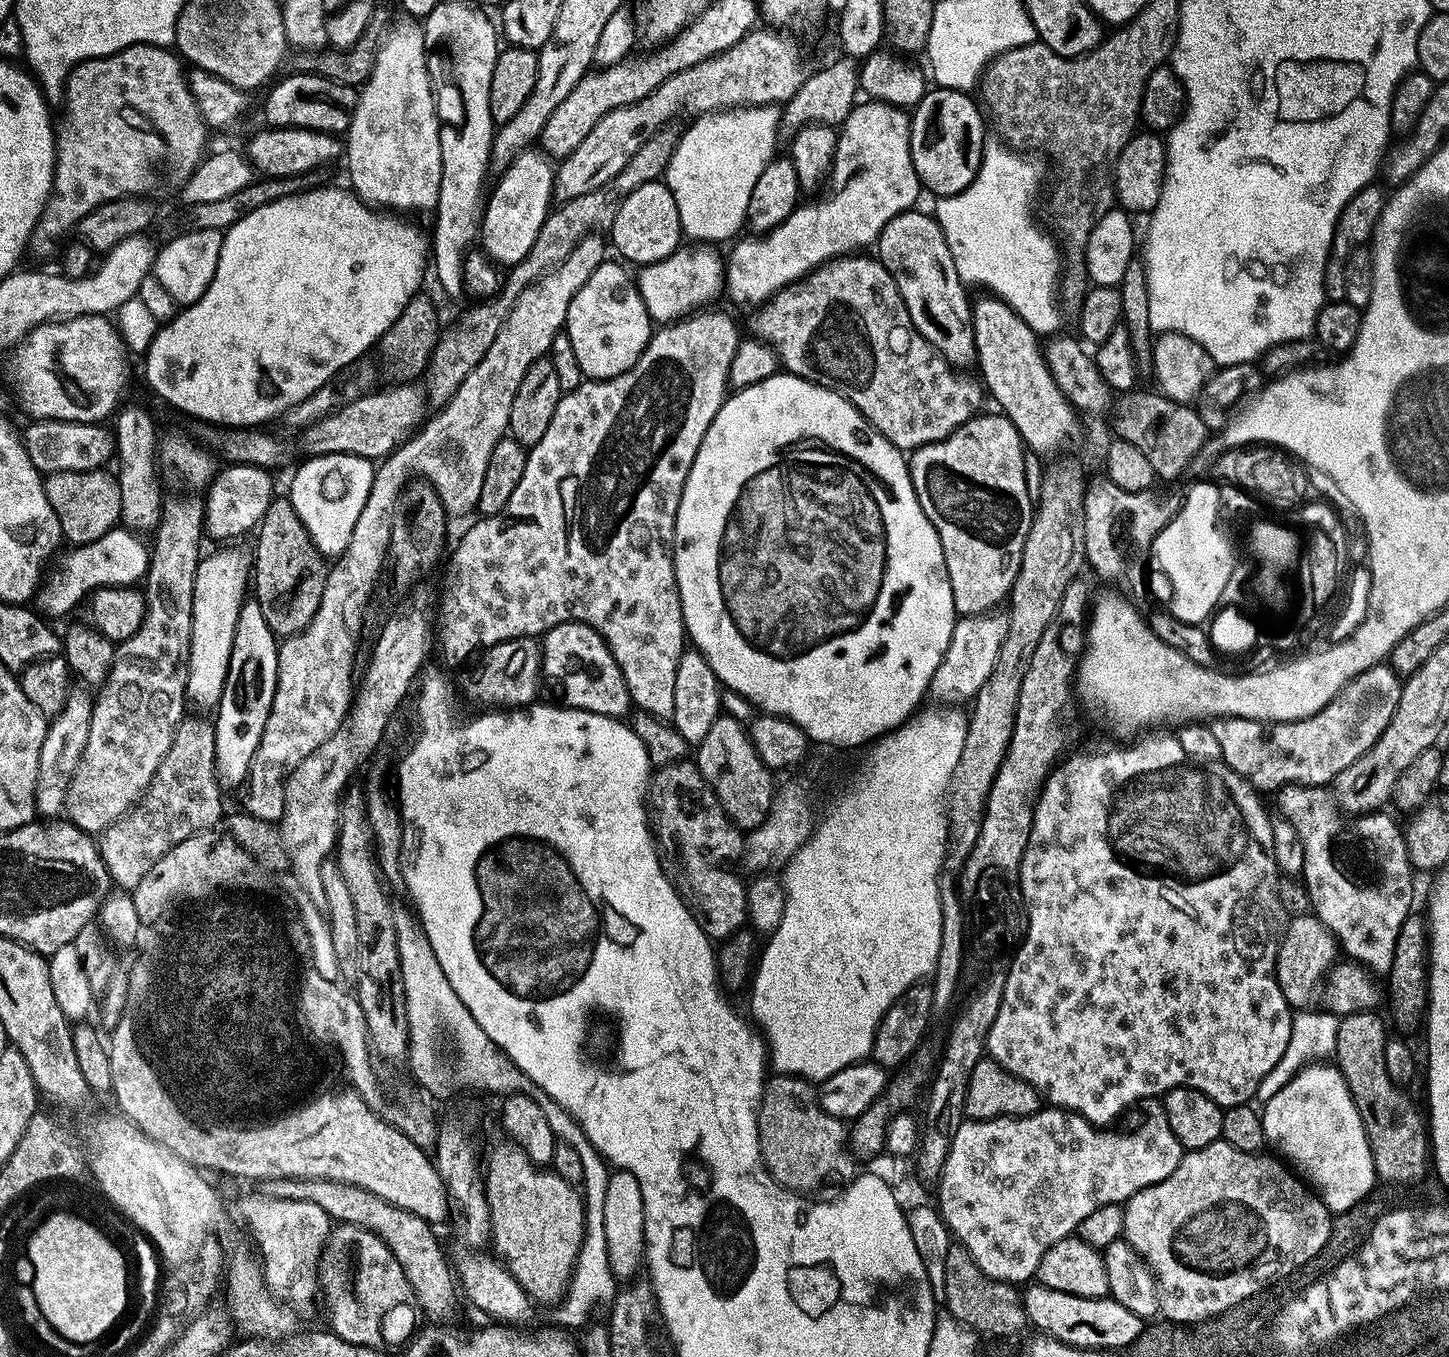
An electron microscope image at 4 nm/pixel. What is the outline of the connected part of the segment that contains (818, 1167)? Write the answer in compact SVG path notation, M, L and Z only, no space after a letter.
M772 1074L767 1077L756 1125L760 1131L760 1155L764 1167L782 1187L789 1188L791 1192L812 1194L808 1192L815 1188L824 1188L827 1184L847 1186L856 1179L858 1160L850 1147L850 1132L845 1121L822 1110L817 1089L802 1076Z

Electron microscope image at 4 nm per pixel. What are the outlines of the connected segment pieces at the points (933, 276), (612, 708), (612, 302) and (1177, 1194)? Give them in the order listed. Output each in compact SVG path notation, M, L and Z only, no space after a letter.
M918 208L900 212L880 232L876 243L876 254L883 265L890 270L891 276L910 310L910 318L922 334L922 338L926 338L932 343L954 366L968 366L968 363L971 365L976 358L976 342L972 325L972 304L970 299L968 300L969 289L961 275L958 274L953 252L949 248L948 240L935 215L920 212Z
M567 620L565 624L554 626L549 632L545 632L540 640L540 671L543 679L553 688L560 692L559 703L566 708L577 708L586 710L594 714L603 716L615 716L624 718L629 715L632 696L628 693L626 682L622 678L622 670L618 662L614 662L614 654L606 646L606 642L588 624L583 624L581 620Z
M600 264L570 302L566 331L578 357L578 366L582 366L590 380L612 380L630 370L644 353L654 331L654 321L642 302L633 273L631 276L629 269L620 264Z
M1218 1139L1210 1146L1202 1146L1193 1152L1185 1151L1178 1170L1174 1170L1170 1178L1166 1178L1161 1184L1146 1186L1146 1190L1138 1190L1138 1194L1134 1194L1124 1204L1123 1239L1145 1260L1149 1271L1156 1277L1159 1291L1162 1293L1159 1311L1169 1321L1178 1324L1200 1324L1204 1320L1212 1319L1213 1316L1221 1316L1235 1304L1242 1304L1246 1300L1253 1299L1257 1294L1263 1293L1267 1289L1264 1287L1271 1280L1276 1280L1279 1276L1281 1278L1291 1276L1296 1269L1310 1262L1310 1258L1314 1258L1318 1250L1322 1250L1322 1246L1326 1246L1326 1238L1330 1238L1332 1229L1333 1213L1328 1211L1328 1207L1322 1203L1315 1191L1287 1163L1281 1162L1275 1155L1272 1155L1273 1157L1268 1155L1234 1150L1234 1146L1230 1146L1225 1140Z

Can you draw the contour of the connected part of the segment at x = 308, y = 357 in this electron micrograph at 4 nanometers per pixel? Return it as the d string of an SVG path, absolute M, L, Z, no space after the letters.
M331 186L316 187L306 192L300 192L294 196L284 196L278 202L270 202L266 206L258 206L258 210L254 210L250 214L246 214L246 218L242 218L232 228L224 232L224 241L222 242L222 254L220 255L220 265L214 274L214 278L210 282L210 286L206 290L206 294L202 294L202 298L195 300L193 304L181 307L173 320L167 321L163 326L157 327L156 337L154 342L148 348L144 360L144 376L148 379L148 384L169 404L172 408L177 408L180 412L185 412L188 416L197 416L200 420L209 420L212 424L220 424L216 426L226 426L222 424L233 424L232 428L236 430L252 430L257 426L264 426L267 420L283 417L284 411L290 406L294 406L298 402L302 402L302 398L306 398L310 394L314 394L314 390L318 390L322 385L327 384L329 380L333 379L337 374L343 373L344 369L349 364L361 359L365 355L364 352L368 347L375 345L380 339L383 332L391 326L396 319L399 318L400 312L407 305L409 299L421 291L420 286L420 271L423 270L424 264L426 268L426 261L430 256L430 240L427 235L424 236L412 224L407 224L407 219L401 218L396 214L389 214L384 210L377 210L375 207L369 206L356 195L355 192L344 188L330 188Z

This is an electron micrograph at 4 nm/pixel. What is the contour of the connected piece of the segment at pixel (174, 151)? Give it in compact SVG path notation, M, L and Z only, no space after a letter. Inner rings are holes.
M131 44L129 48L124 48L112 56L84 60L73 68L71 74L68 75L68 83L66 85L66 105L68 104L68 109L64 112L64 121L61 124L59 121L58 127L55 129L56 179L54 181L54 191L48 197L48 204L44 208L44 213L41 214L40 220L36 223L36 228L32 232L30 252L33 252L36 256L54 255L56 247L58 247L57 252L61 247L60 239L67 232L71 233L75 229L76 223L82 218L86 218L86 214L90 214L90 210L94 210L99 204L105 204L123 196L144 198L152 194L148 192L157 192L160 196L166 195L167 192L176 194L184 187L184 183L196 173L197 165L200 164L206 155L206 141L209 139L210 132L204 123L202 114L196 108L196 99L192 96L190 80L186 75L186 68L184 72L183 67L185 68L185 65L182 63L181 57L171 47L158 44Z

